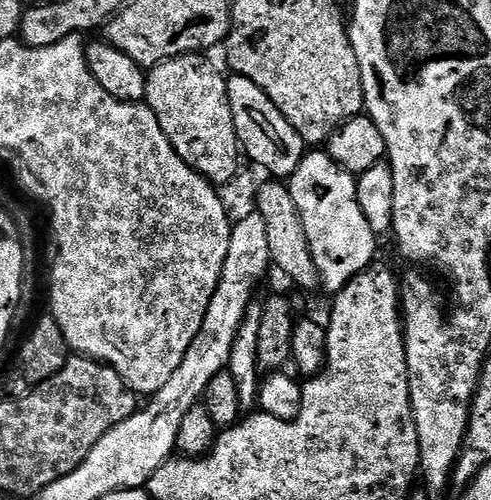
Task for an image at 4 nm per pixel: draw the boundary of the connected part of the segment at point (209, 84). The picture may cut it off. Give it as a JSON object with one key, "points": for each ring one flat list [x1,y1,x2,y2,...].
{"points":[[187,53,181,57,167,57,162,63,151,66,146,73,148,82,144,101,154,111,166,139,170,139,174,151,178,151,180,158,191,169,201,173,207,181,219,187,234,179,236,173,241,171,242,150,234,127,234,115,230,111,225,74,220,74,206,58,207,56,199,53]]}

